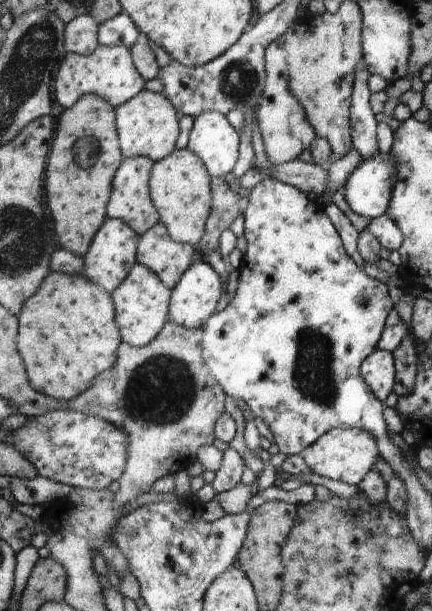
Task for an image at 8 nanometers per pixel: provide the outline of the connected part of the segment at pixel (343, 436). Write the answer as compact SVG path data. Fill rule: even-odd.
M336 428L328 430L315 444L300 453L309 470L319 476L357 486L371 472L379 456L377 438L367 430Z

